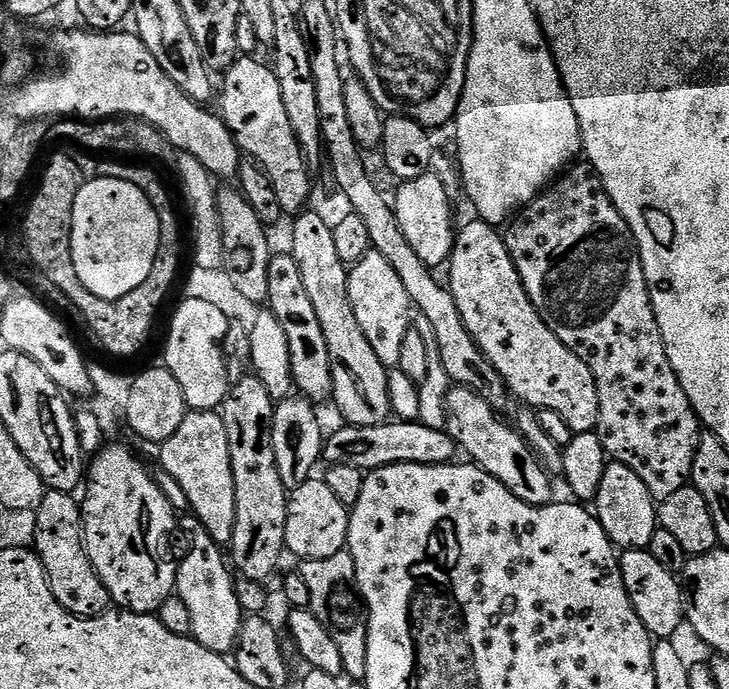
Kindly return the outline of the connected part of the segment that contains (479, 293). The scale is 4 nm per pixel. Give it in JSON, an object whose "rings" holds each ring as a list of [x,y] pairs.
{"rings":[[[472,218],[465,228],[463,225],[457,231],[447,272],[446,284],[454,302],[458,302],[458,312],[466,322],[466,330],[470,330],[474,342],[478,342],[494,370],[498,370],[509,393],[515,399],[517,396],[521,405],[540,412],[554,410],[554,414],[562,414],[566,426],[570,426],[574,434],[596,432],[600,403],[594,374],[590,366],[546,326],[534,302],[530,302],[510,258],[510,250],[504,245],[503,235],[486,221]]]}

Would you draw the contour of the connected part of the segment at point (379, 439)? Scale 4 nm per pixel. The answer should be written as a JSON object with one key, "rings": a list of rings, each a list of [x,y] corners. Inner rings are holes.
{"rings":[[[393,419],[378,426],[340,426],[324,442],[323,459],[329,465],[354,466],[366,474],[395,464],[450,464],[457,459],[458,445],[442,429],[431,429],[414,420]]]}

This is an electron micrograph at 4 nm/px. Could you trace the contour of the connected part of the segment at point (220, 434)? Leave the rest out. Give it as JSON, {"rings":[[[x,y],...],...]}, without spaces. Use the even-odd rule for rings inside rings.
{"rings":[[[189,411],[182,418],[182,426],[170,434],[170,438],[159,445],[159,467],[178,486],[182,486],[189,499],[191,515],[200,519],[203,531],[215,544],[231,545],[236,521],[236,487],[230,466],[230,442],[226,442],[226,426],[219,411]]]}

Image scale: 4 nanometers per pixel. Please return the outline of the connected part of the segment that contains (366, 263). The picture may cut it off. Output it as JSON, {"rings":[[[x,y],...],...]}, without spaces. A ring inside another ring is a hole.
{"rings":[[[369,250],[358,263],[351,265],[348,289],[350,306],[354,306],[358,326],[362,326],[362,334],[366,334],[370,346],[374,346],[378,362],[382,362],[389,370],[395,369],[402,358],[402,342],[406,342],[408,329],[414,324],[414,305],[406,286],[402,286],[394,266],[390,266],[382,254]]]}

